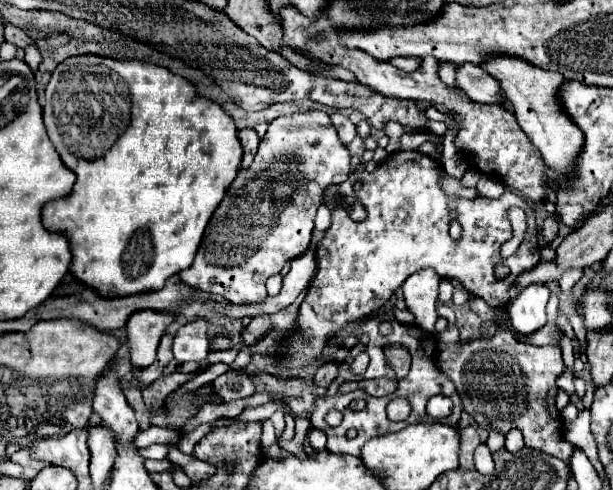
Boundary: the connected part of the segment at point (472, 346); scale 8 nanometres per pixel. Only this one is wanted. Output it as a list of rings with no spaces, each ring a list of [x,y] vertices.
[[[497,332],[489,340],[445,346],[437,352],[437,368],[455,384],[465,412],[469,412],[483,430],[501,430],[507,434],[511,428],[519,428],[525,436],[525,446],[569,462],[573,444],[565,442],[561,434],[561,414],[555,408],[555,378],[565,368],[561,348],[533,346],[517,340],[511,332]]]

